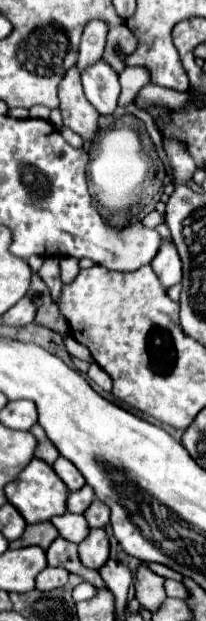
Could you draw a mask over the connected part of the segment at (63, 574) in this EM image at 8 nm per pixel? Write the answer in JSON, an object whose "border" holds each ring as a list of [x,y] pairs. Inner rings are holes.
{"border":[[[44,568],[38,578],[36,578],[36,588],[38,590],[56,590],[56,588],[62,588],[66,582],[68,582],[68,576],[70,572],[64,570],[64,568]]]}

